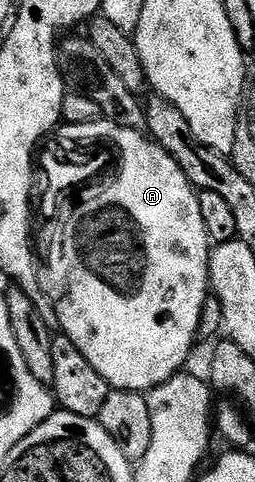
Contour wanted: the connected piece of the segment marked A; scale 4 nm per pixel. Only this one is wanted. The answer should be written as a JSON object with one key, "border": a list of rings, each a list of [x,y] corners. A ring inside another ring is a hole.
{"border":[[[101,118],[95,120],[93,124],[65,124],[61,123],[59,125],[58,131],[61,136],[67,138],[77,138],[77,137],[90,137],[98,136],[111,140],[116,140],[116,144],[120,144],[120,149],[124,150],[128,157],[128,161],[122,166],[118,174],[119,183],[116,183],[114,190],[109,190],[105,195],[102,196],[101,200],[96,200],[96,204],[92,204],[88,208],[83,208],[82,214],[78,218],[75,228],[72,230],[72,237],[68,240],[68,249],[66,250],[66,266],[68,267],[68,291],[67,297],[64,299],[64,302],[60,304],[60,312],[57,316],[56,324],[58,325],[59,331],[63,335],[70,338],[70,342],[74,342],[74,346],[78,346],[78,350],[82,350],[82,354],[86,358],[86,362],[90,362],[90,366],[94,366],[94,370],[98,370],[98,374],[102,374],[102,378],[106,378],[109,389],[119,390],[122,392],[138,392],[141,394],[146,394],[151,388],[157,388],[162,382],[166,382],[172,376],[177,375],[181,371],[180,368],[188,360],[188,355],[192,352],[192,343],[198,340],[198,330],[199,322],[202,318],[203,304],[210,296],[210,285],[208,282],[208,253],[210,251],[210,241],[208,235],[206,234],[206,222],[202,222],[202,210],[198,210],[198,192],[197,189],[193,188],[192,184],[186,178],[186,174],[182,170],[182,166],[178,166],[178,162],[174,162],[174,158],[170,154],[160,151],[160,145],[153,142],[143,131],[127,128],[126,126],[118,126],[112,120],[107,118]],[[136,155],[145,156],[145,160],[141,162]]]}

